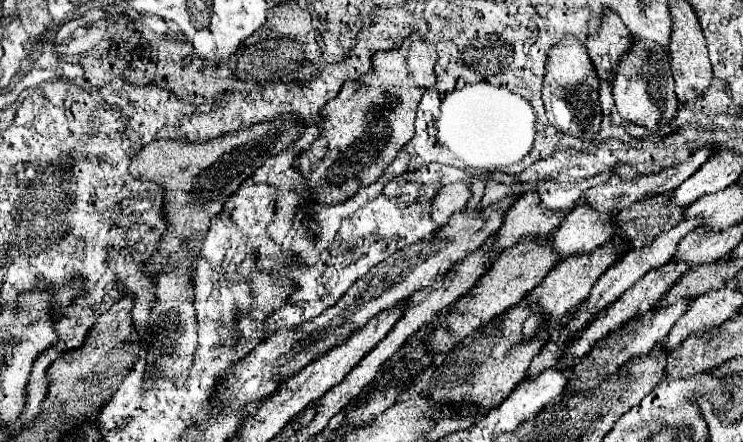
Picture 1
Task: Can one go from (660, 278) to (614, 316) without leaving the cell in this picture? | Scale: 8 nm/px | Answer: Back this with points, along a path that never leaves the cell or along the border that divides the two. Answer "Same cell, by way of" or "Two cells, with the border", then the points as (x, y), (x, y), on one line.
Same cell, by way of (652, 276), (630, 308)

